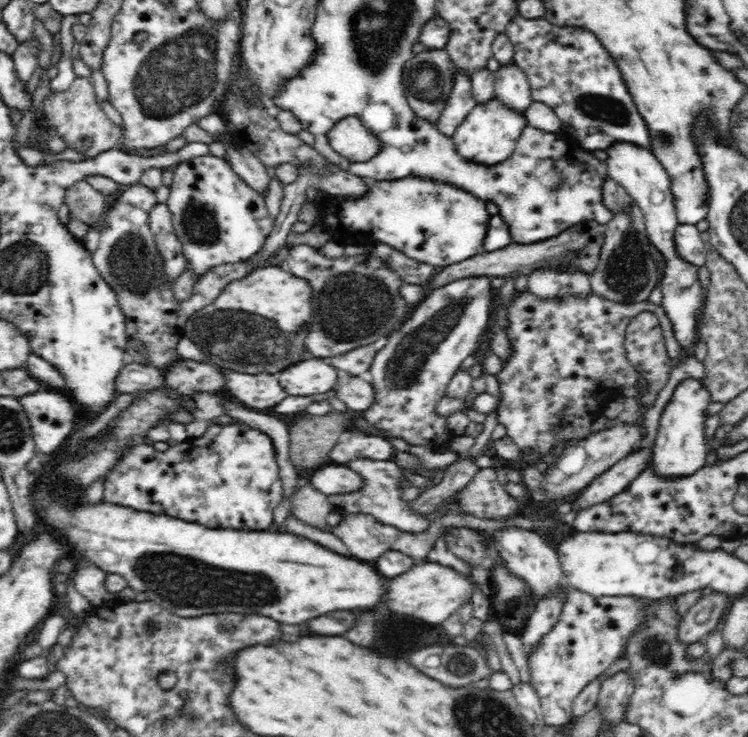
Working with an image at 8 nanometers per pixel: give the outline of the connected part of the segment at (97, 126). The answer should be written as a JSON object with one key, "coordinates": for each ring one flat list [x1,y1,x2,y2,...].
{"coordinates":[[76,76,72,85,65,92,50,93,45,102,38,106,33,122,35,133,37,133,36,140,44,150,49,147,46,146,47,129,54,128,68,149,79,152,87,159,93,159,94,156,98,156,98,153,117,149,118,142,123,137,123,130,120,126,112,123,99,108,92,78]]}

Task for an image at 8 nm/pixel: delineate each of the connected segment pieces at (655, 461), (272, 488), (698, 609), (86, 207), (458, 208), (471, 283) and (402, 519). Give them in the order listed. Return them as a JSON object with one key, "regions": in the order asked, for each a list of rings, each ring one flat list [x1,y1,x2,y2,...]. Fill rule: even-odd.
{"regions":[[[688,378,676,386,670,400,664,406,652,450,651,468,656,476,680,478,692,476,704,466,706,459,706,439,704,439,704,410,710,404,710,393,700,379]],[[244,423,238,425,215,425,210,424,206,432,199,437,188,437,186,440,179,442,164,452,154,449,151,445,143,442,132,447,116,464,116,467,110,471,104,481,103,502,125,507,133,508,142,512,149,512,155,515,166,515,188,522,196,522,206,526,206,528,222,529,233,528,234,530,271,530,274,528,274,508,283,500,283,486,281,476,279,475,279,466,276,460,276,451,274,443,264,432,252,428]],[[713,592,701,597,681,617,678,639,686,644,700,641,717,628,728,611,728,598,724,593]],[[86,179,78,181,66,191,65,203,70,217,89,227,102,220,108,212,106,195,96,190]],[[406,176,400,180,378,180,368,186,362,199,346,199,345,196,329,194,324,198,321,209,321,225,332,239,344,243,363,243,366,239,388,244,404,253,408,258,437,268,468,260,471,256,482,253,488,220,491,215,486,209,487,202,477,198,471,192,456,188,452,184,426,180,421,176]],[[488,276,454,280,427,294,413,309,410,318,401,324,401,328,388,334,386,347,374,356,366,375,374,387,374,404,362,410,363,418,375,428,392,432,393,436,403,438,412,446,428,446,434,451,449,446,454,437,446,429,446,418,436,414,435,408,446,396,447,386,464,358,476,352,478,340,490,322,495,298,494,287]],[[358,457,344,465,362,475,364,486,356,492,350,492,350,494,326,495,328,501,332,503,334,511,343,516,351,514,372,515,380,522,414,534,424,532,430,526,431,521,421,516,419,512,412,510,410,502,402,501,401,493,404,488,401,488,401,482,404,477,402,476,402,468,396,465,394,460,372,460]]]}

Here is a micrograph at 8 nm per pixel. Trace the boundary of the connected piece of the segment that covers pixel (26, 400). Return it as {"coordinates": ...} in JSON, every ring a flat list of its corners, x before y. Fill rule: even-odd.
{"coordinates":[[30,392,16,398,26,411,32,438,40,453,54,453,69,443,77,430,79,415,74,416,74,406,66,396,56,392]]}

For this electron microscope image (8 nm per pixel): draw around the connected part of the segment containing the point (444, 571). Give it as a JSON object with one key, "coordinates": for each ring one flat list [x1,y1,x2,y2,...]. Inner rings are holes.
{"coordinates":[[428,562,414,566,409,572,390,579,390,588,386,588,386,606,394,614,412,616,432,625,441,625,458,610,467,599,472,598,474,587,469,579,455,569]]}

